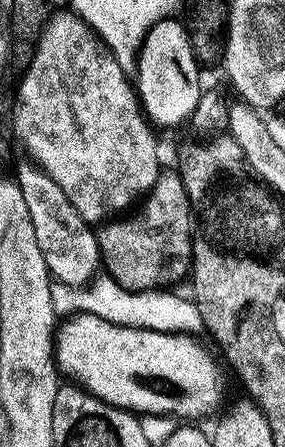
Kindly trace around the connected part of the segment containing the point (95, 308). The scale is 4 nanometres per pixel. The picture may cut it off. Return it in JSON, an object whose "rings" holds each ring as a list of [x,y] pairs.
{"rings":[[[109,277],[105,281],[94,280],[86,287],[75,290],[63,283],[52,284],[50,299],[57,313],[63,311],[79,312],[101,317],[109,323],[124,327],[149,328],[151,331],[190,334],[199,331],[201,319],[193,300],[183,299],[177,295],[165,295],[163,291],[147,289],[141,293],[133,293],[122,287],[116,280]]]}

